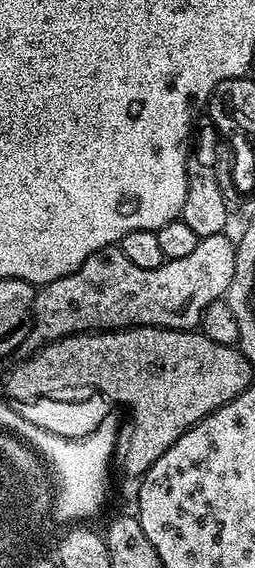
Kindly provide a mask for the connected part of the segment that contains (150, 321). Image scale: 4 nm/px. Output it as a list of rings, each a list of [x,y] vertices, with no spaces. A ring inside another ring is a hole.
[[[227,233],[206,236],[200,240],[198,248],[190,252],[190,256],[182,256],[182,260],[165,260],[158,268],[149,270],[137,268],[120,251],[119,245],[94,252],[78,270],[37,289],[36,303],[32,309],[32,329],[24,341],[23,353],[34,354],[50,342],[85,332],[122,330],[129,326],[161,326],[167,330],[191,330],[199,327],[206,307],[228,294],[228,285],[234,276],[237,243],[233,239],[231,242],[228,237]]]

